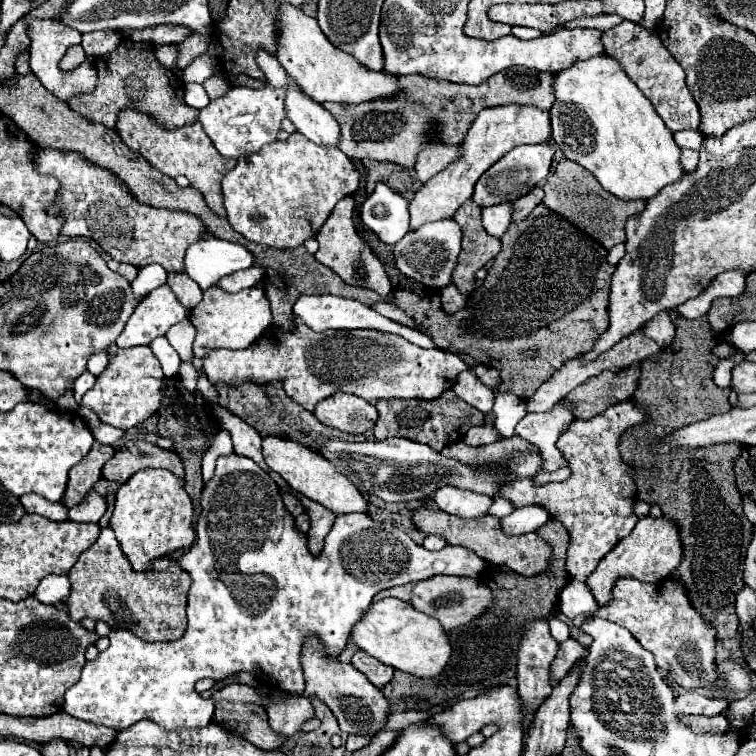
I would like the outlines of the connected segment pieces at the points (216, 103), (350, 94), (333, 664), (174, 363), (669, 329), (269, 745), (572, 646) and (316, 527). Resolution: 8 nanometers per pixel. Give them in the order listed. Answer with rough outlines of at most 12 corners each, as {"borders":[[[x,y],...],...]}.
{"borders":[[[231,86],[199,122],[225,158],[277,140],[285,94]],[[275,4],[277,56],[317,102],[365,102],[395,78],[335,48],[317,20]],[[317,636],[301,650],[305,696],[325,702],[347,734],[375,736],[389,702]],[[165,337],[150,343],[167,378],[177,376],[179,354]],[[667,312],[645,322],[641,332],[661,348],[675,336]],[[215,702],[227,722],[261,750],[289,738],[271,730],[267,712],[251,702]],[[575,638],[559,646],[553,660],[551,684],[585,656],[587,648]],[[299,494],[311,516],[309,550],[317,556],[333,526],[333,512]]]}

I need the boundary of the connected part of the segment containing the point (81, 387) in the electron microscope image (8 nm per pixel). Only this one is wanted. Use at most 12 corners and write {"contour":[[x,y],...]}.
{"contour":[[88,371],[77,378],[73,394],[78,404],[94,386],[96,377]]}

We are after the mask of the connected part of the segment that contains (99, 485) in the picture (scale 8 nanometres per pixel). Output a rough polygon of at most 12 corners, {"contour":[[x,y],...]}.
{"contour":[[99,478],[93,490],[101,496],[117,494],[123,482]]}

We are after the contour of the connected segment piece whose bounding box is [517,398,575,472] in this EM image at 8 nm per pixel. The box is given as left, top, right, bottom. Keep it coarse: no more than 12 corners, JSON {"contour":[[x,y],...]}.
{"contour":[[563,398],[547,412],[527,412],[517,436],[545,456],[545,470],[565,466],[555,442],[573,420]]}

